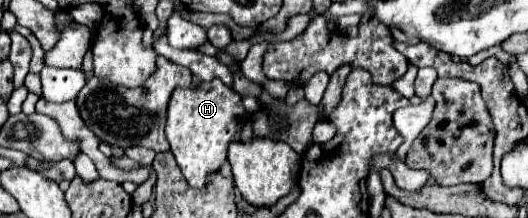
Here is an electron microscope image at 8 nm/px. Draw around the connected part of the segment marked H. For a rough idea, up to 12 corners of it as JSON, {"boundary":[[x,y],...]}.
{"boundary":[[214,79],[176,89],[166,139],[202,189],[248,111]]}

